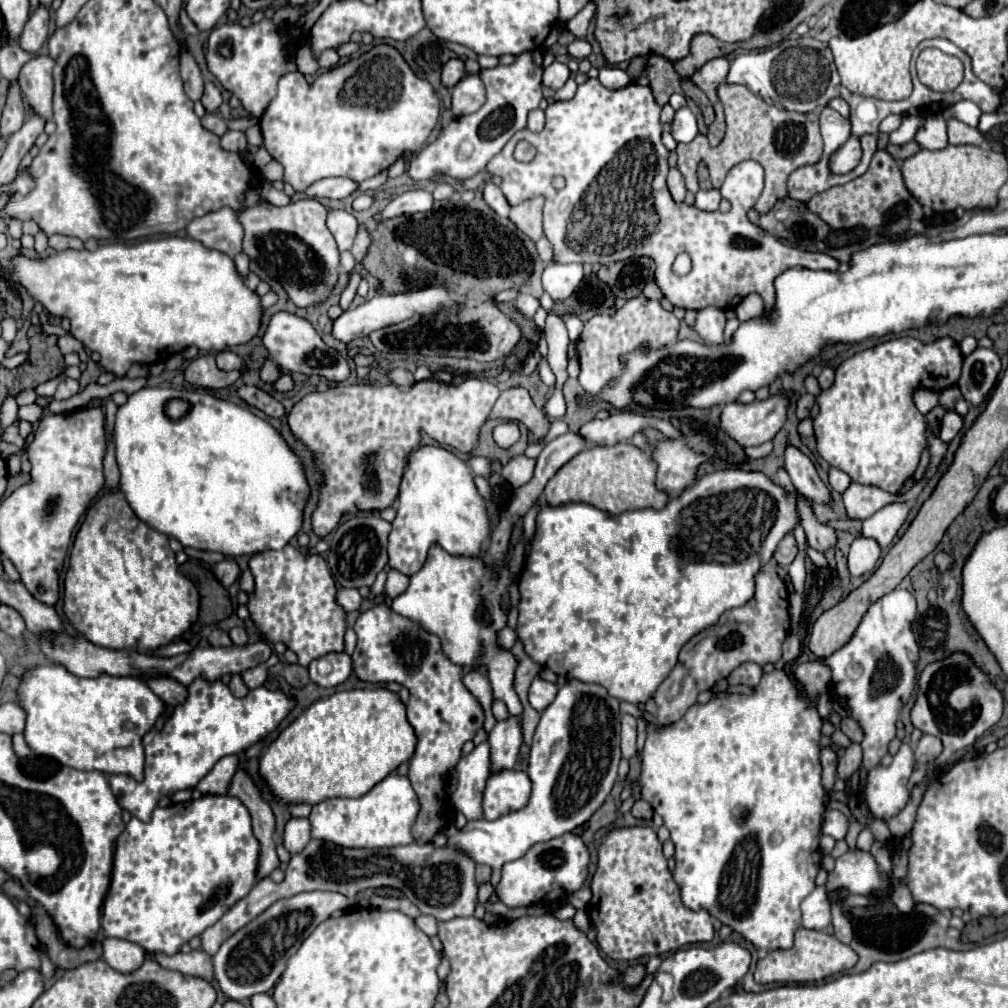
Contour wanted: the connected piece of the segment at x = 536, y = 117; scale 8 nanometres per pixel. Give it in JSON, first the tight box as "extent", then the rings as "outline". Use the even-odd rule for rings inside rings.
{"extent":[528,108,546,132],"outline":[[[536,108],[536,110],[532,110],[532,112],[528,114],[528,130],[532,130],[532,132],[540,132],[540,130],[544,128],[544,124],[546,124],[544,110]]]}

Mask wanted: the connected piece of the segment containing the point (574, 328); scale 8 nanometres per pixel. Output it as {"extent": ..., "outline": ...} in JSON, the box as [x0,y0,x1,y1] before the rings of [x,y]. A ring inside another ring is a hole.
{"extent":[568,314,584,342],"outline":[[[570,314],[568,316],[568,332],[570,332],[570,340],[576,342],[580,338],[580,332],[584,330],[584,324],[582,320],[576,316],[576,314]]]}

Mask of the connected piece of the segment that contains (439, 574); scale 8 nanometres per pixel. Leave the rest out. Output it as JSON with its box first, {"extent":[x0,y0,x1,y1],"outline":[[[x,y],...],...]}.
{"extent":[392,544,522,716],"outline":[[[438,544],[428,550],[424,566],[410,578],[410,586],[404,594],[394,598],[392,610],[408,620],[420,624],[426,632],[440,638],[442,652],[458,666],[470,666],[472,670],[484,670],[494,700],[506,702],[514,716],[522,714],[522,704],[514,690],[516,656],[498,644],[498,634],[506,626],[508,608],[502,608],[502,598],[508,596],[508,608],[516,608],[520,602],[518,576],[510,572],[508,560],[500,568],[500,576],[492,580],[488,564],[482,556],[452,556]]]}

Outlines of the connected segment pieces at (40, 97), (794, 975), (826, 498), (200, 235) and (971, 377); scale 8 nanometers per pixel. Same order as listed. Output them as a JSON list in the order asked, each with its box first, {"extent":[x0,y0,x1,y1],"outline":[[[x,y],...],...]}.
[{"extent":[18,52,54,120],"outline":[[[38,52],[22,66],[18,78],[26,102],[34,108],[36,114],[44,116],[46,120],[52,118],[52,90],[54,90],[52,68],[54,60],[48,54]]]},{"extent":[754,928,858,984],"outline":[[[798,928],[794,936],[794,946],[788,950],[772,950],[768,952],[766,958],[758,960],[754,978],[760,984],[770,984],[770,982],[818,982],[828,976],[834,976],[838,972],[854,968],[858,962],[856,952],[836,940],[836,936],[824,932],[824,930],[808,930],[808,928]]]},{"extent":[784,446,830,504],"outline":[[[786,446],[784,468],[790,474],[794,488],[800,494],[808,496],[808,500],[812,500],[814,504],[830,502],[830,492],[824,486],[824,482],[820,480],[812,460],[804,452],[800,452],[796,446]]]},{"extent":[186,208,244,258],"outline":[[[220,208],[202,218],[194,218],[186,226],[186,236],[200,240],[208,250],[218,250],[234,258],[242,250],[244,230],[234,210]]]},{"extent":[958,348,1000,406],"outline":[[[976,348],[968,358],[964,358],[962,374],[958,380],[958,388],[964,400],[968,400],[972,406],[980,406],[994,388],[1000,370],[1000,356],[994,350]]]}]

